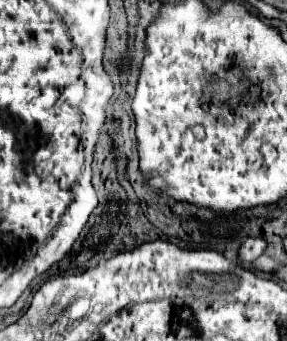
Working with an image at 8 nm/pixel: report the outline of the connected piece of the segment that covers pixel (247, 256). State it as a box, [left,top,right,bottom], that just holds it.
[240,239,266,263]

